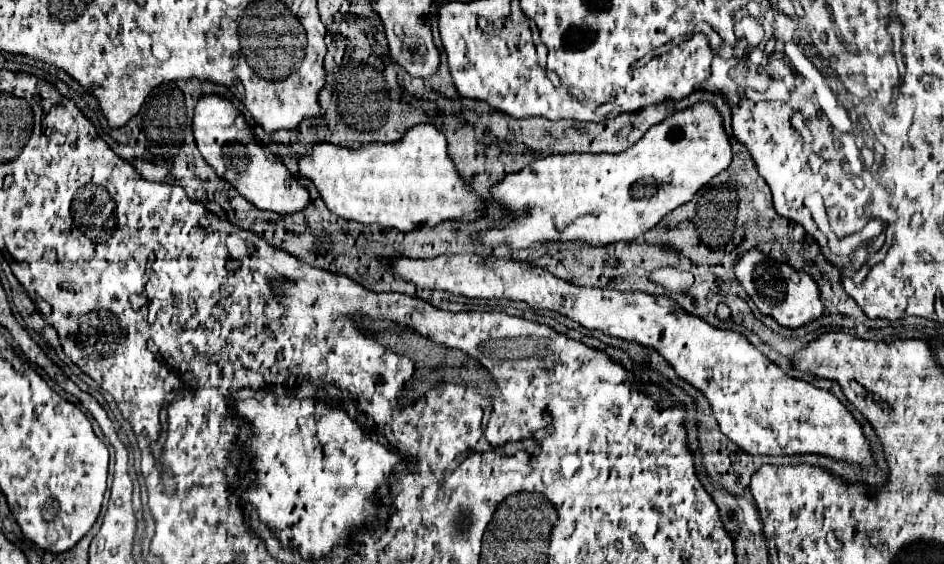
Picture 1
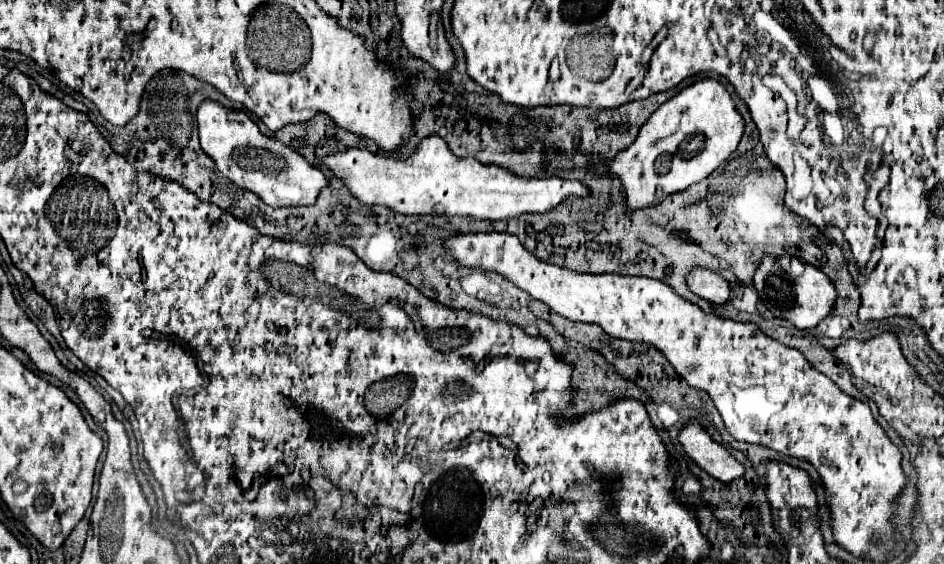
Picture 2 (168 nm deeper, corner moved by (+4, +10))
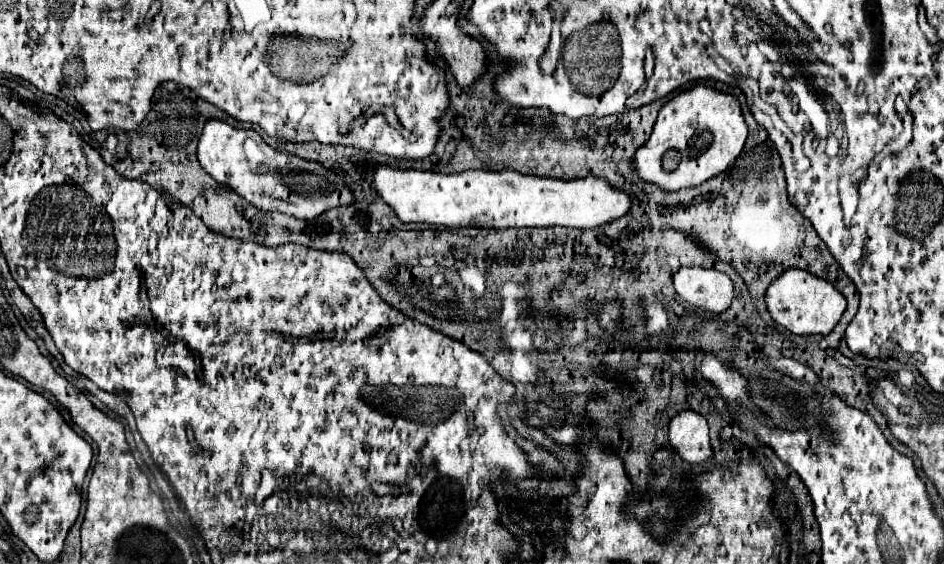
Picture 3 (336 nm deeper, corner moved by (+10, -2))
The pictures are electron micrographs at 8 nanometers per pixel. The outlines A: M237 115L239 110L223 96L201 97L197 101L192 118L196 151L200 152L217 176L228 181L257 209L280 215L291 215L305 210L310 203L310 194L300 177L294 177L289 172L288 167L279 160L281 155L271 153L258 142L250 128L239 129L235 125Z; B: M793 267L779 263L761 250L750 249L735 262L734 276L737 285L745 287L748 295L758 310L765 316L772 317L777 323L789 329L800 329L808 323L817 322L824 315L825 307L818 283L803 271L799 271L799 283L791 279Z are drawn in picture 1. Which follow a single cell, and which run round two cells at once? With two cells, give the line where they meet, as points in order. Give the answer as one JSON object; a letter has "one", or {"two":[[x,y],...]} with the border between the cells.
{"A":"one","B":"one"}

